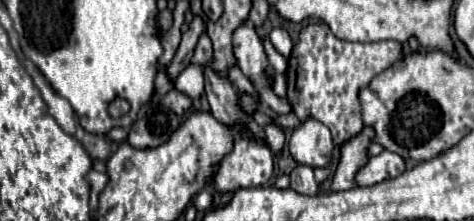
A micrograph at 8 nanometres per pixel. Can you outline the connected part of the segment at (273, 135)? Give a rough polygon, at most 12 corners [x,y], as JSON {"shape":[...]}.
{"shape":[[275,123],[265,127],[267,143],[279,155],[285,135]]}

